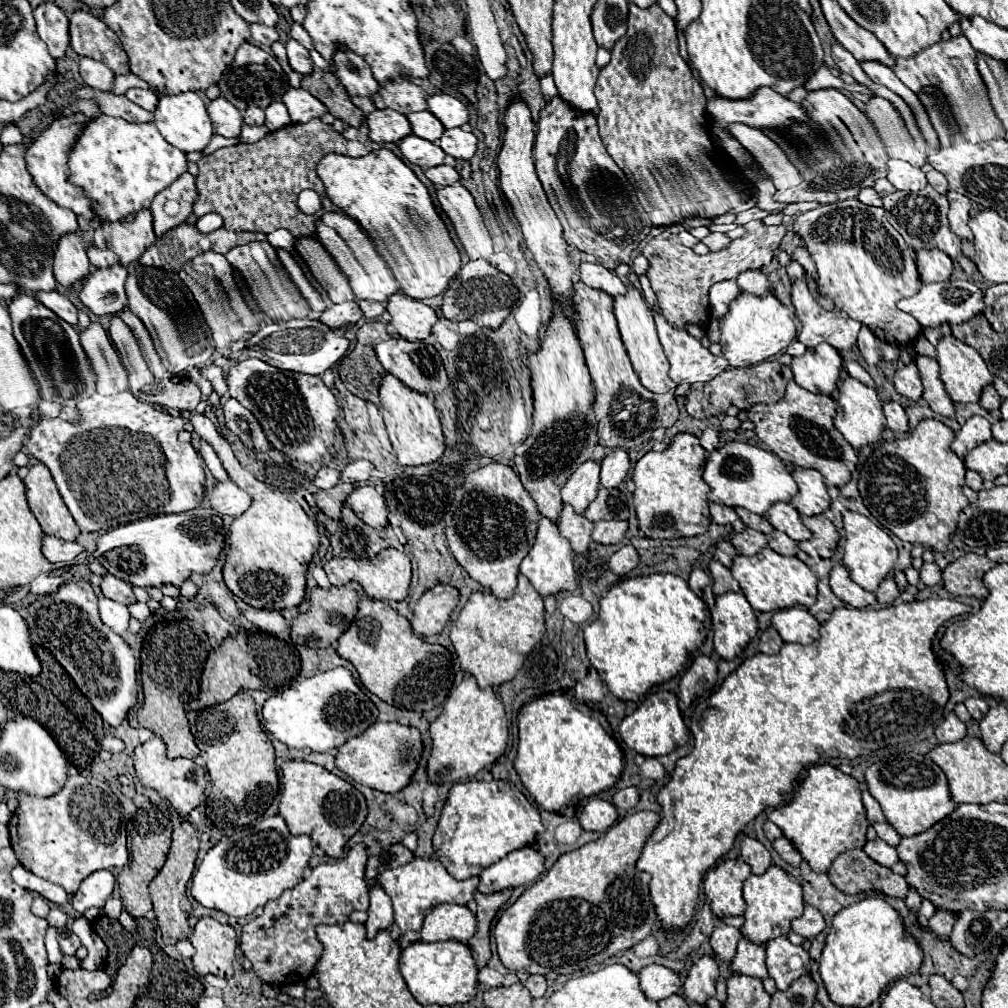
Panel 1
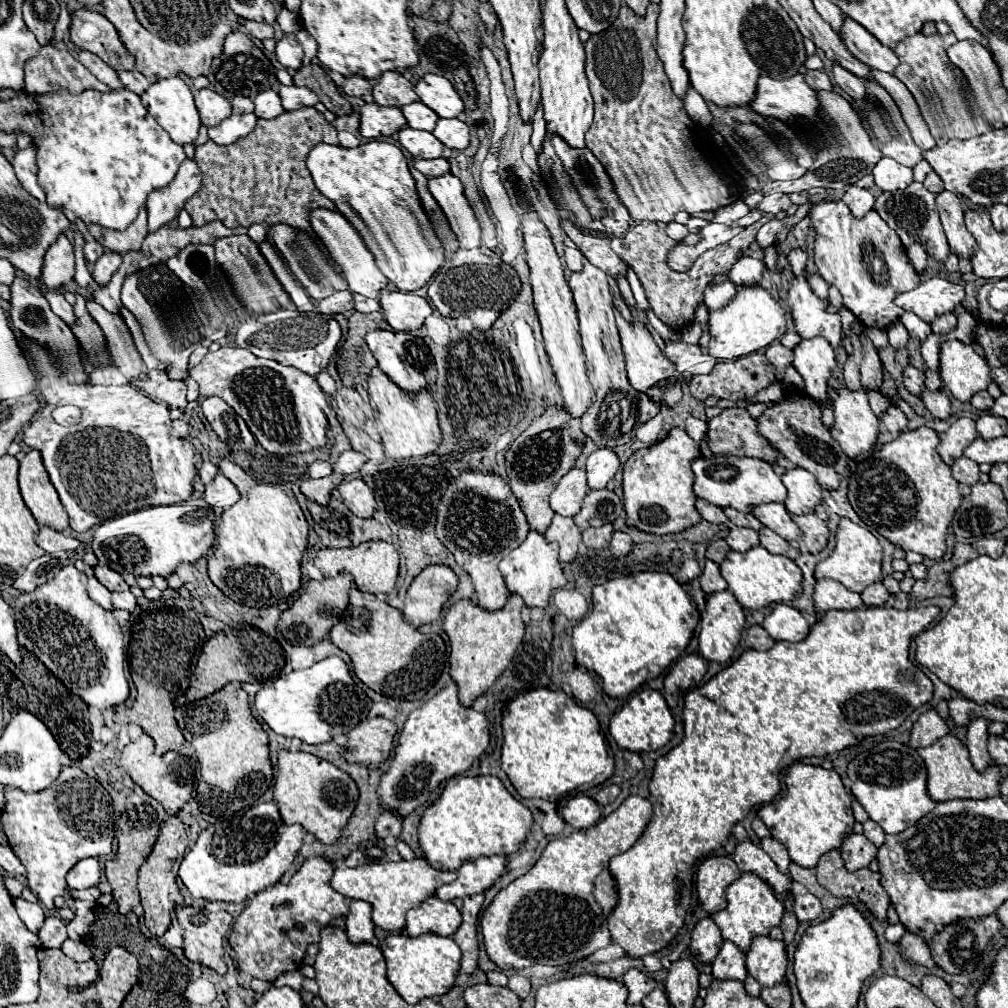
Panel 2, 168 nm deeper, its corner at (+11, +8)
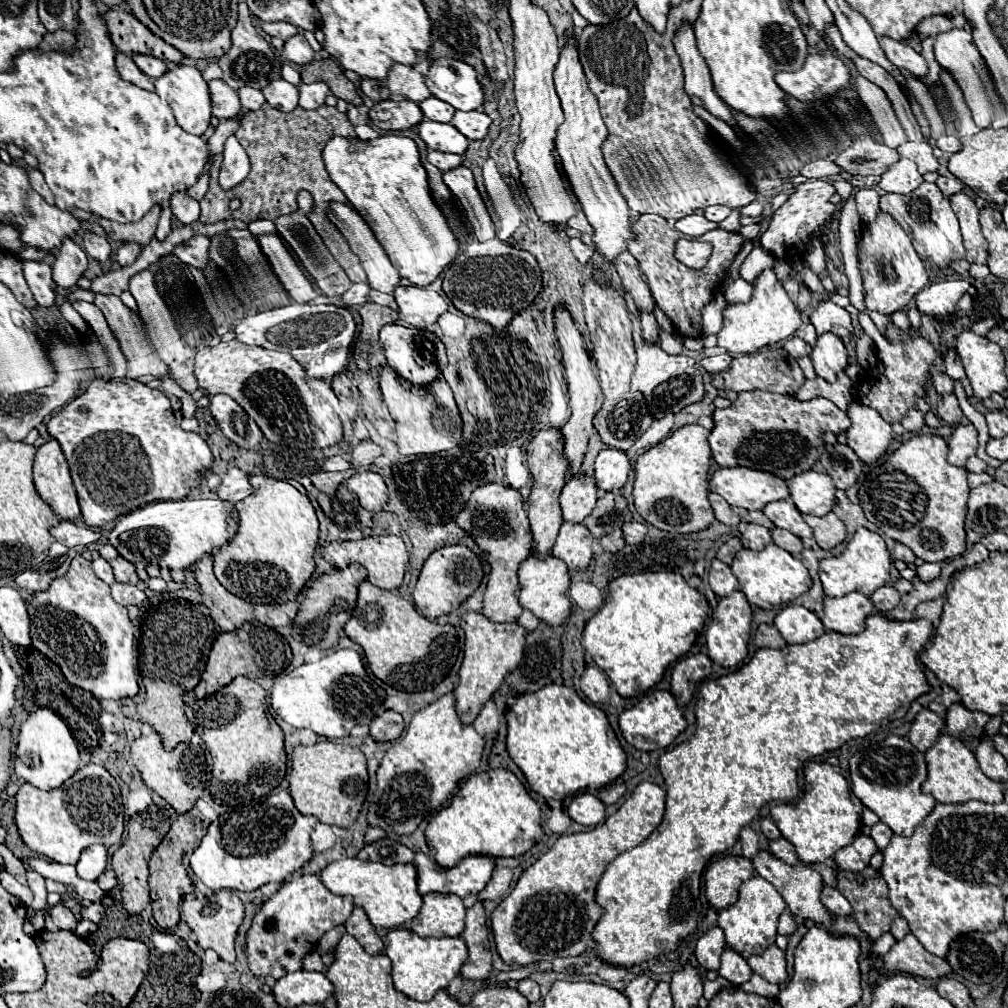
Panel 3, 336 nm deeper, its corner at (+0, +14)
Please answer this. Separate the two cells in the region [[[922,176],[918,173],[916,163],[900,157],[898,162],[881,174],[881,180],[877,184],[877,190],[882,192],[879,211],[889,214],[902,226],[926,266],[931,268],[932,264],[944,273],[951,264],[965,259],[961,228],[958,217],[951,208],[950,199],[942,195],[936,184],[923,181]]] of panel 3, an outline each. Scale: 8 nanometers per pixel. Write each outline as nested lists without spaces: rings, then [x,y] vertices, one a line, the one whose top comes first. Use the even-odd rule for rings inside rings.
[[[900,157],[900,160],[890,166],[877,184],[877,190],[882,193],[910,194],[923,181],[923,174],[919,174],[917,165],[912,160]]]
[[[922,181],[922,184],[910,194],[882,193],[879,200],[879,211],[889,214],[905,230],[912,241],[918,256],[926,266],[940,268],[944,273],[951,264],[965,259],[965,249],[961,228],[956,213],[951,208],[950,199],[942,195],[936,184]]]

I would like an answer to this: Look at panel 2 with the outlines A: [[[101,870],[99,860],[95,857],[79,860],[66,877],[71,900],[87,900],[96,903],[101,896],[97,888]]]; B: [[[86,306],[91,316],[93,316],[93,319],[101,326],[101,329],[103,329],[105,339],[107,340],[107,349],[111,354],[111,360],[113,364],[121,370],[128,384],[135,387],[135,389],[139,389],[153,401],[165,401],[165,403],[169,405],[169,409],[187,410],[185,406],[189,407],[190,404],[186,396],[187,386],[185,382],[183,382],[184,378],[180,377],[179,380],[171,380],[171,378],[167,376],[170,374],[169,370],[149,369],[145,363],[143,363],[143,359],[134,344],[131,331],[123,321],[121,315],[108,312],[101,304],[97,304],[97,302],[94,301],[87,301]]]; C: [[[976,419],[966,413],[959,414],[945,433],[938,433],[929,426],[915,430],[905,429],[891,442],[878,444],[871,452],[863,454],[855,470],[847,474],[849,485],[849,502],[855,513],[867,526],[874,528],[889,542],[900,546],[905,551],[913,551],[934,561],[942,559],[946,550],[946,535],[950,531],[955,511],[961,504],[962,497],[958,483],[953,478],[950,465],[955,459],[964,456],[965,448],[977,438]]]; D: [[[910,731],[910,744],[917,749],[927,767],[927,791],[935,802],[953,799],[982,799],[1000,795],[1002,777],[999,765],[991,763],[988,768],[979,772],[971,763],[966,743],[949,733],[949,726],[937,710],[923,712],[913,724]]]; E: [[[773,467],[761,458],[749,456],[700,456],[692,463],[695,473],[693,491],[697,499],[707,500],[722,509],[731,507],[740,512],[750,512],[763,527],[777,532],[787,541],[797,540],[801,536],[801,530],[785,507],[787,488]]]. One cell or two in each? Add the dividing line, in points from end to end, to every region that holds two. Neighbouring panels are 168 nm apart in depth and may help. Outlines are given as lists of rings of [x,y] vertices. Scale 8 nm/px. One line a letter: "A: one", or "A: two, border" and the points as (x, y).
A: two, border (96, 886), (92, 885), (77, 890), (71, 888), (69, 890)
B: one
C: two, border (940, 435), (936, 449), (938, 455), (949, 465)
D: two, border (949, 734), (947, 733), (929, 745), (917, 749)
E: two, border (783, 503), (778, 501), (759, 503), (750, 512)

